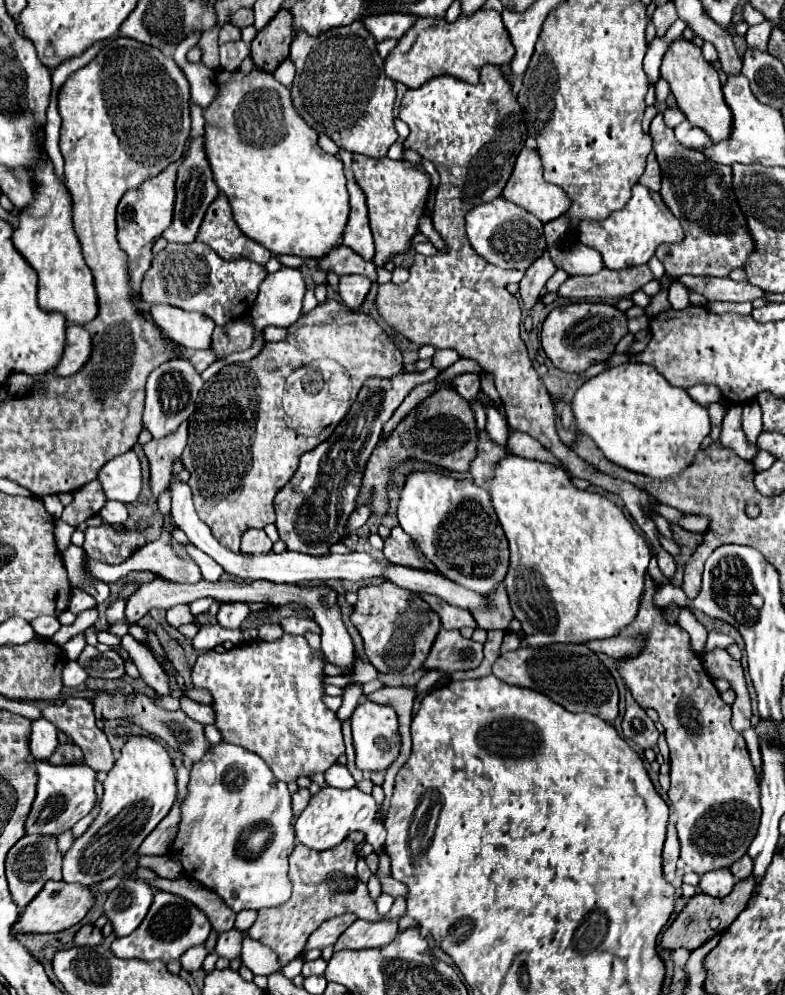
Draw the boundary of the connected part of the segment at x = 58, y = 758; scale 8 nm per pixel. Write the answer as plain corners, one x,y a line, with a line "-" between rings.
68,743
68,745
60,745
56,749
56,753
48,759
50,765
76,765
76,763
82,763
82,753
80,753
80,747

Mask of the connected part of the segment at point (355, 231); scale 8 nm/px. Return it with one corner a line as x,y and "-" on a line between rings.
348,177
348,193
350,193
350,221
344,231
344,245
358,253
362,259
372,261
374,257
374,241
368,225
368,207
366,195
356,185
354,177

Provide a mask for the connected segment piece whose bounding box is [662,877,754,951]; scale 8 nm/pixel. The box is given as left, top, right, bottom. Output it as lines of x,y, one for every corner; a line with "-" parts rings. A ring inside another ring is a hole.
748,877
748,879
744,879
744,881
738,881
738,883
734,885
732,893
730,893
728,897
724,897
724,899
708,897
708,895
704,895
704,893
694,895
694,897
688,901
688,905
680,911
680,915
674,919
674,923
664,931
664,935
662,935
662,945
664,945
666,949
684,947
684,949
688,949
688,951
694,951
694,949
702,947
702,945
704,945
706,941
710,941
714,935
724,933
724,931
730,927
730,923
746,909
746,903
748,903
748,897
750,897
752,889
754,889
754,881
752,881
752,877
-
688,917
692,917
694,921
692,921
692,923
686,923

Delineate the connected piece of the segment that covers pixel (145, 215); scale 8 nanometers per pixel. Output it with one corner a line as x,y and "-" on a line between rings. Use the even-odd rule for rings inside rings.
180,161
172,163
168,169
164,169
160,175
144,181
140,187
128,191
120,203
118,203
118,215
116,215
116,223
118,223
118,245
120,249
128,255
130,261
130,277
132,277
132,287
136,289
136,297
134,297
134,305
148,317
148,305
146,301
142,301
140,297
140,281
144,277
144,273
150,267
152,261
152,245
154,241
170,227
172,223
172,213
174,213
174,183
176,183
176,169
178,169

